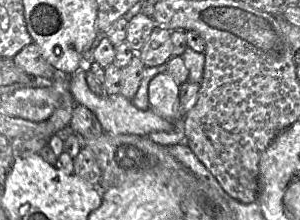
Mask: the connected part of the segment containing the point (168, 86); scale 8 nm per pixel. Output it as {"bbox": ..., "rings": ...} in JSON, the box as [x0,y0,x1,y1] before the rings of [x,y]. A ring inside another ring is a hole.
{"bbox":[148,73,183,122],"rings":[[[168,73],[156,75],[149,83],[148,96],[151,110],[170,122],[183,119],[179,108],[179,87]]]}

